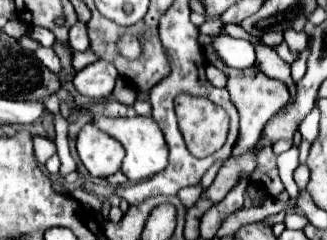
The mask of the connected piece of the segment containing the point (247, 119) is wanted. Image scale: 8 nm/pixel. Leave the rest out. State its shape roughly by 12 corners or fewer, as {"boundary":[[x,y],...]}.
{"boundary":[[213,46],[209,64],[227,74],[241,116],[233,156],[251,150],[289,102],[287,84],[255,66],[229,70]]}

